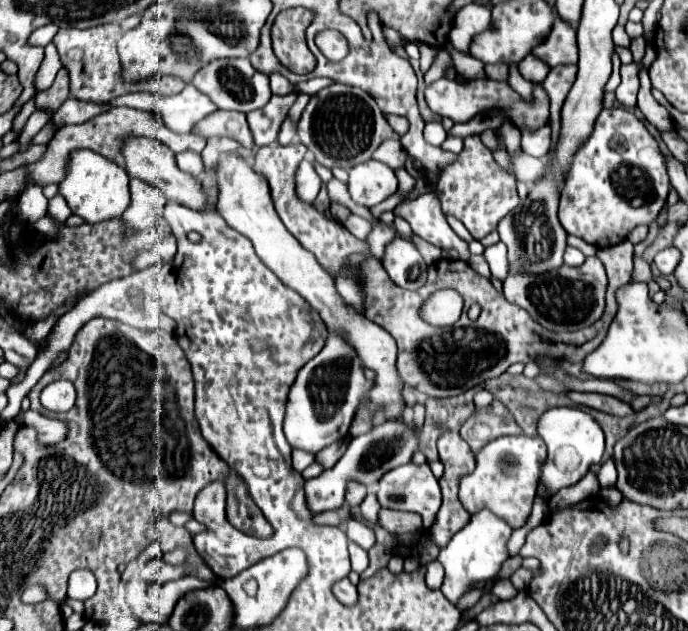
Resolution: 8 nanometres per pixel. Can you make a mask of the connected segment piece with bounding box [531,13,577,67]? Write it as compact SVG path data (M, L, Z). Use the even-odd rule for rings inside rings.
M555 13L551 33L547 35L547 39L541 45L537 45L531 51L531 55L545 61L549 67L555 67L561 63L577 63L575 29Z

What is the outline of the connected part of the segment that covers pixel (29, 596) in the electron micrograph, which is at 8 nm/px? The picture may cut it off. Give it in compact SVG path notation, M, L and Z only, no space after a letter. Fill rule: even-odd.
M31 585L31 587L27 587L25 593L23 593L23 603L39 603L39 601L43 601L45 597L47 597L47 595L45 595L43 587Z

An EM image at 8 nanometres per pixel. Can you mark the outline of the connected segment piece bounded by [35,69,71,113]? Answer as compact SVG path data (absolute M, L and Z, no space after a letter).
M59 69L55 83L47 91L41 91L41 93L35 95L35 107L55 113L69 97L71 97L71 91L69 91L67 69Z

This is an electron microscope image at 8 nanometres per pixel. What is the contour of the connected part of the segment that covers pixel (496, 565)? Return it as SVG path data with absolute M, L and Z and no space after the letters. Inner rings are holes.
M479 511L473 513L469 523L457 531L457 535L447 543L447 547L443 547L439 551L437 561L443 565L445 569L445 581L441 585L441 593L453 603L457 605L459 599L469 593L477 583L481 581L495 581L499 577L501 565L505 563L507 555L507 541L511 537L513 529L499 519L493 511Z

